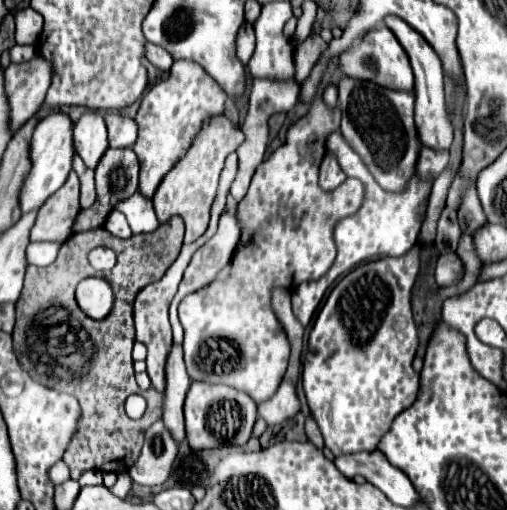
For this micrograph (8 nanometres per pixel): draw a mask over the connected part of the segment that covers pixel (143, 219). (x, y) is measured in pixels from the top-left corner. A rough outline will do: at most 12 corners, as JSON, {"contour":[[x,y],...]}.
{"contour":[[140,190],[114,210],[128,218],[134,234],[154,232],[158,220],[152,200]]}

